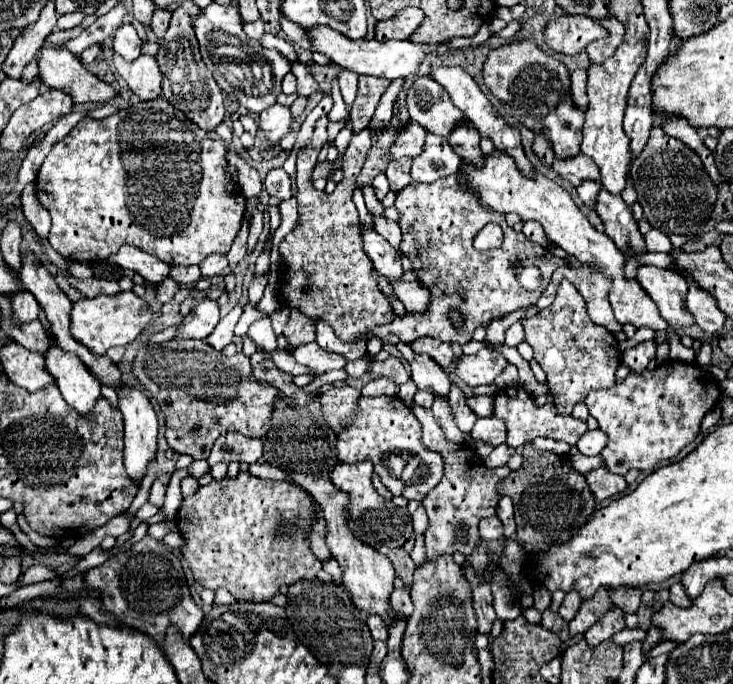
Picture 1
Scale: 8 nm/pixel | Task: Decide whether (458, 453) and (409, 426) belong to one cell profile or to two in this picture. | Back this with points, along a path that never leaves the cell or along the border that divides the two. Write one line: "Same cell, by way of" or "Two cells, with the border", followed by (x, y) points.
Two cells, with the border (410, 406), (412, 414), (416, 416), (421, 424), (422, 444), (426, 448), (441, 454), (445, 462), (444, 477), (440, 480), (440, 484), (436, 486)

